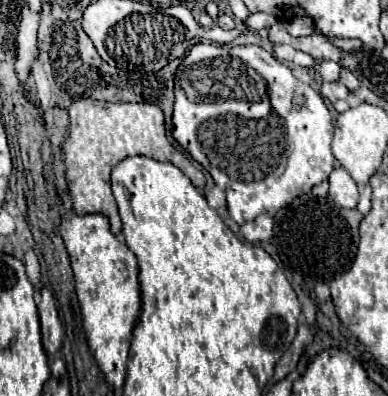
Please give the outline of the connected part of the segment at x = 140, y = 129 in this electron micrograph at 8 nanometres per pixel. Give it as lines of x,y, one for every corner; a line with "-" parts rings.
78,99
70,105
70,127
68,137
62,143
62,157
66,165
66,181
74,201
74,213
102,213
110,219
110,231
118,235
122,231
122,221
116,211
116,199
110,189
110,169
130,155
146,155
156,161
174,163
198,189
204,187
204,173
186,159
172,159
172,143
166,139
164,115
154,103
112,103

